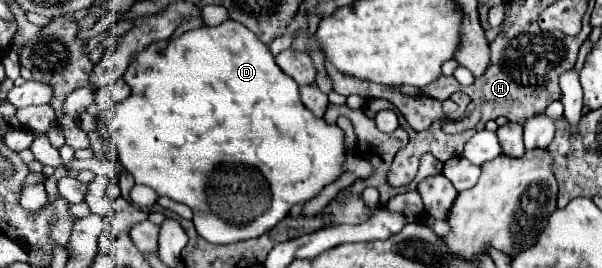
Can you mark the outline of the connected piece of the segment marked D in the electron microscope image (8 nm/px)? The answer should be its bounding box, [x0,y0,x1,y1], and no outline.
[87,21,345,245]

